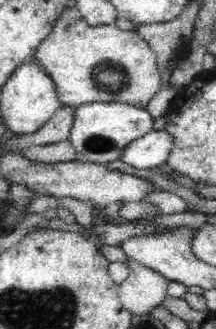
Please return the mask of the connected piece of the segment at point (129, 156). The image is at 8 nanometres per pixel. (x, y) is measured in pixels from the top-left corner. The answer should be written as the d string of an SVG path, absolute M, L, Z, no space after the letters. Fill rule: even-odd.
M166 129L153 130L130 144L119 159L132 165L134 169L159 170L165 167L172 147L174 147L174 140Z

